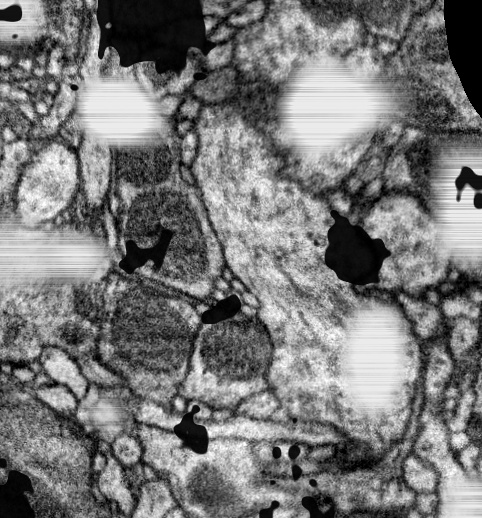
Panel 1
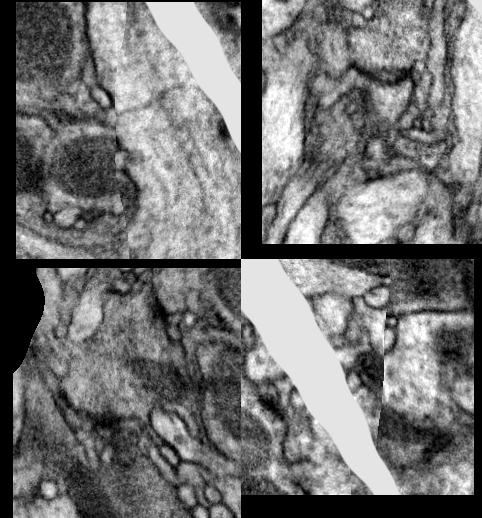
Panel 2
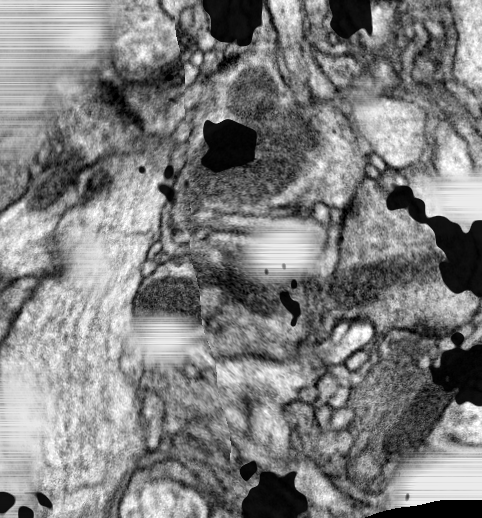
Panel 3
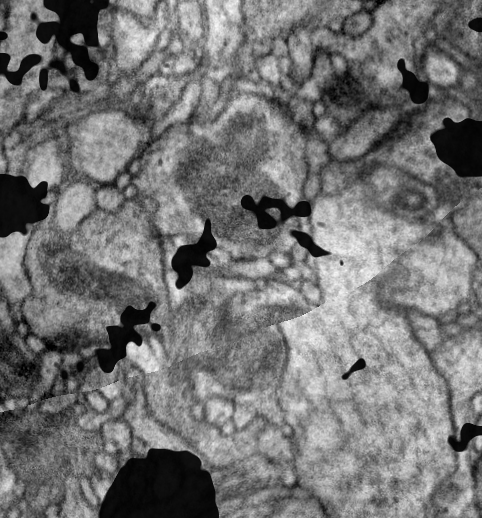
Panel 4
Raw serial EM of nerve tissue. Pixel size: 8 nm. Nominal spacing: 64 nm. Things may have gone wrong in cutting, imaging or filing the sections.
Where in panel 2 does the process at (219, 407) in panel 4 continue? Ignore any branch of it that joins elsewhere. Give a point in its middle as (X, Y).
(65, 217)

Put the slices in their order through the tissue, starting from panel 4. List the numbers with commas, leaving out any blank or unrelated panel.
4, 3, 2, 1

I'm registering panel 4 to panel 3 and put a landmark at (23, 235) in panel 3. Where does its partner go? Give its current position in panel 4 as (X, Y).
(444, 273)

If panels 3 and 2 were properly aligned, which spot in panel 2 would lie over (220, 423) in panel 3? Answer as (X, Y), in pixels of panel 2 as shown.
(65, 252)

